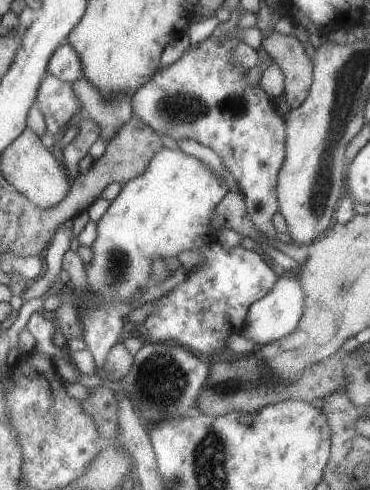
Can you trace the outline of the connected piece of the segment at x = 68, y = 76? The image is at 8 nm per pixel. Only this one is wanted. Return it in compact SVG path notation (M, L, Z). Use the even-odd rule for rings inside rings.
M64 42L53 52L47 72L66 83L75 82L82 77L81 59L68 42Z

